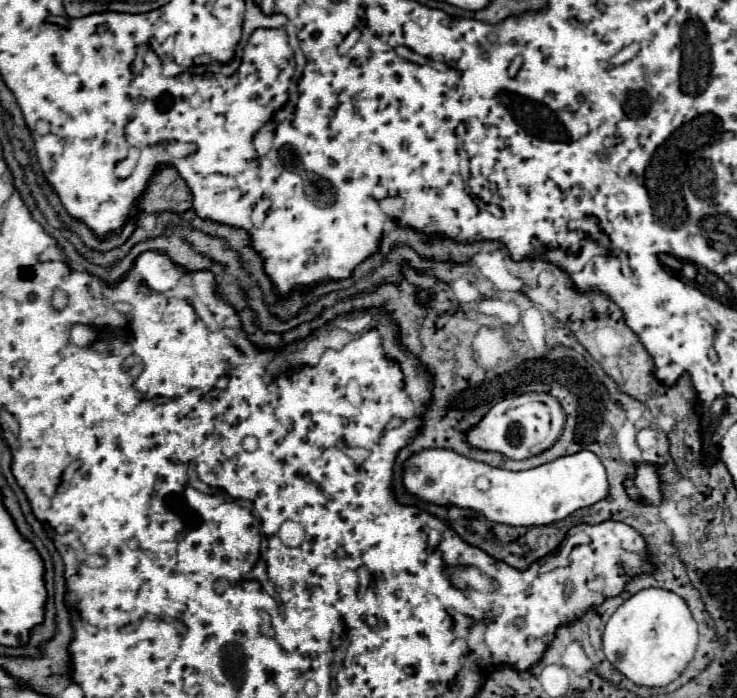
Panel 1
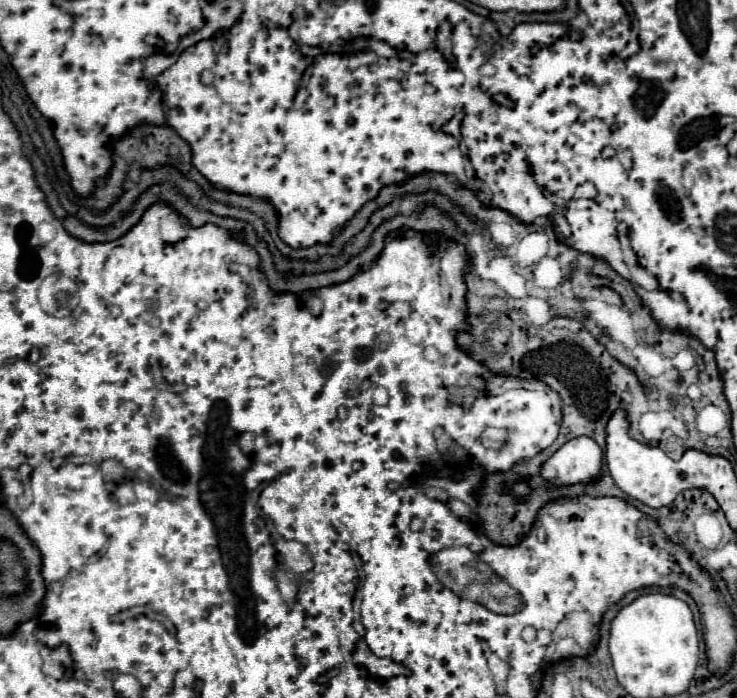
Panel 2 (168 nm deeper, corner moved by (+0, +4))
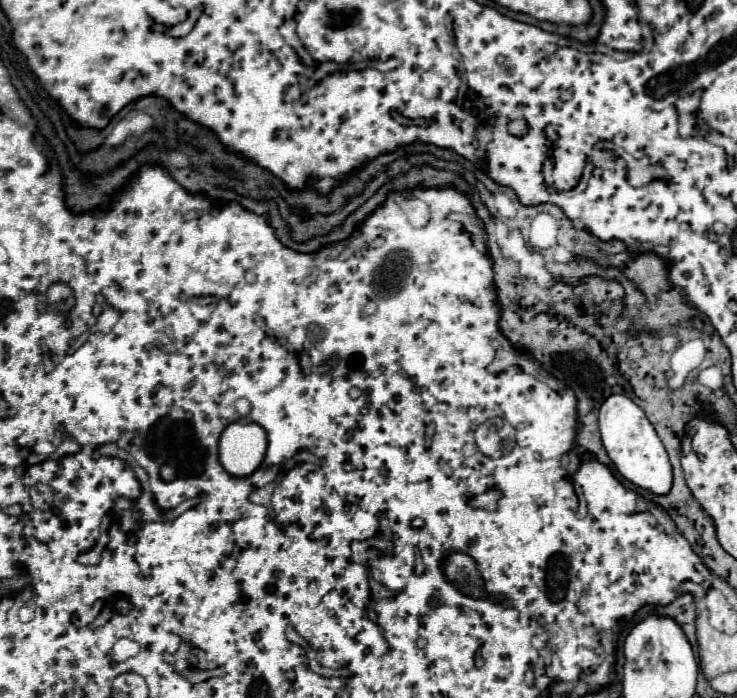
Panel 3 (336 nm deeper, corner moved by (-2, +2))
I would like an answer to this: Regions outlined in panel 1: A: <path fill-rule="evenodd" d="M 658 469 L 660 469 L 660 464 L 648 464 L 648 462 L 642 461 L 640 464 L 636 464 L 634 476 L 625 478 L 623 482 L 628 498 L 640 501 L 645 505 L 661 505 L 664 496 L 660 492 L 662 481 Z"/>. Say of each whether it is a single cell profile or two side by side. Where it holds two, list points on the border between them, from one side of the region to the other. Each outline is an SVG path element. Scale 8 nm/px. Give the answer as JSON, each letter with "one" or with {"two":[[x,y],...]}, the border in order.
{"A":"one"}

